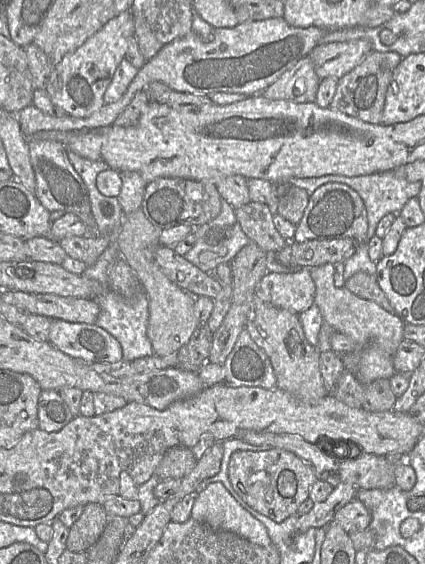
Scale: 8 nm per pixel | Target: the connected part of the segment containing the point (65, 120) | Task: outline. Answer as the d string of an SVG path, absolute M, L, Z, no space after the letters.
M282 17L245 22L233 28L214 28L210 42L203 42L191 31L165 45L152 59L146 61L117 102L104 104L92 115L85 118L67 114L53 117L30 105L17 113L17 119L27 140L45 131L88 132L106 128L113 125L135 94L145 90L153 81L162 82L171 89L184 93L212 95L225 92L244 94L248 98L257 96L300 59L309 55L327 32L316 26L293 27Z

